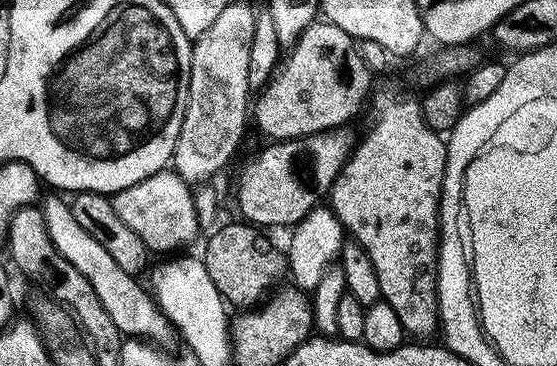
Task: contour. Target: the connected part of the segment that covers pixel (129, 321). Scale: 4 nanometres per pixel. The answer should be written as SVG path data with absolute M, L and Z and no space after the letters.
M50 194L46 201L41 201L40 207L43 212L44 222L47 224L47 234L50 235L52 246L56 248L60 255L72 264L80 274L88 280L88 283L96 292L100 304L104 306L112 322L123 337L137 338L139 340L148 340L158 346L170 346L173 340L176 340L176 331L170 320L162 313L161 309L151 293L141 288L135 277L129 276L120 266L116 266L112 254L92 238L80 227L80 222L72 218L72 210L69 203L61 195Z

